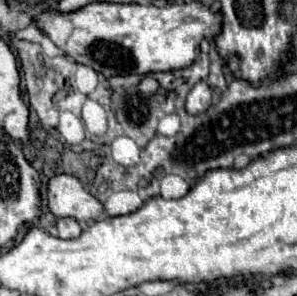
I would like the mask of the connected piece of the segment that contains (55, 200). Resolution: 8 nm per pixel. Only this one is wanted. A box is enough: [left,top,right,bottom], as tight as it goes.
[47,175,105,221]

